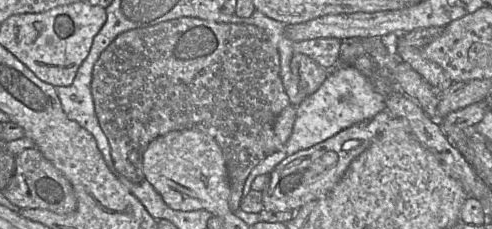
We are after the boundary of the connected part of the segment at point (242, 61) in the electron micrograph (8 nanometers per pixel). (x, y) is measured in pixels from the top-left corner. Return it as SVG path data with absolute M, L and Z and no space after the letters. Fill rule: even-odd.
M180 17L163 21L152 26L140 27L119 34L100 54L94 64L91 80L91 94L99 125L105 134L115 169L129 181L140 183L145 179L143 173L143 154L154 139L172 131L197 129L210 135L218 143L225 158L230 181L229 207L232 212L240 209L245 181L251 170L266 157L277 150L274 133L276 117L291 105L280 76L280 56L276 46L266 32L255 26L243 23L222 23L196 17Z

